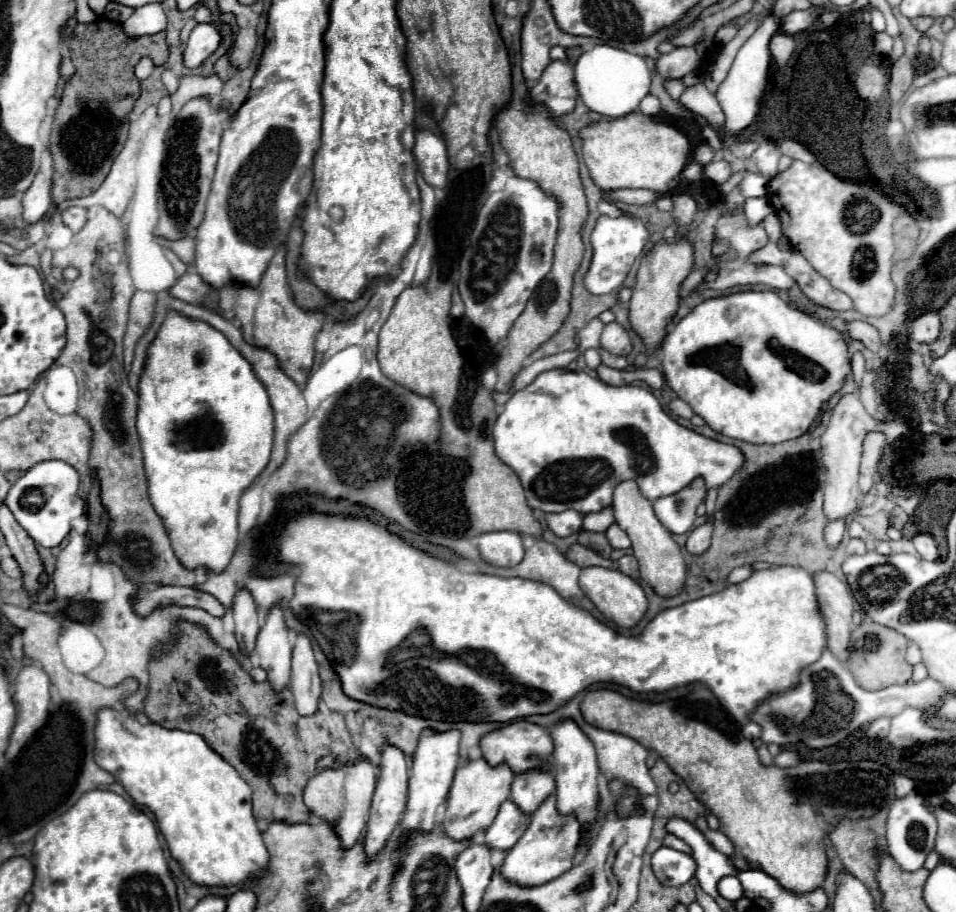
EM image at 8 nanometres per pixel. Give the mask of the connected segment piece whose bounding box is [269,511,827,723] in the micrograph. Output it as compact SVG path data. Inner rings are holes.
M303 513L299 517L287 519L279 535L269 541L275 547L275 557L279 563L289 563L299 569L297 575L297 585L293 599L289 601L289 607L301 623L309 627L313 637L317 639L321 651L329 659L333 671L337 673L341 681L341 689L349 699L389 709L389 711L403 711L407 715L431 719L431 721L447 721L447 723L511 723L515 719L523 719L529 715L547 715L553 713L555 709L563 707L569 703L577 693L585 691L587 687L595 683L617 683L623 685L635 693L663 693L671 691L677 687L685 687L691 683L703 683L707 685L713 695L719 699L719 703L741 723L745 721L745 709L753 709L753 701L761 701L765 693L773 693L773 689L785 689L785 685L793 685L793 677L797 677L797 669L803 669L805 665L811 665L821 657L821 649L827 647L825 639L825 623L821 621L821 615L817 613L817 599L815 599L815 589L813 589L813 579L811 575L793 565L777 565L769 569L755 571L749 579L729 585L719 593L683 603L673 609L661 611L653 621L645 625L645 629L637 635L623 635L623 633L613 633L609 625L603 625L597 621L587 609L577 607L575 603L563 599L553 587L539 583L539 581L529 581L529 579L519 579L519 577L491 577L483 573L465 573L459 571L455 565L437 559L409 543L405 543L399 535L391 533L383 525L367 519L367 517L345 517L345 515L325 515L325 513Z

